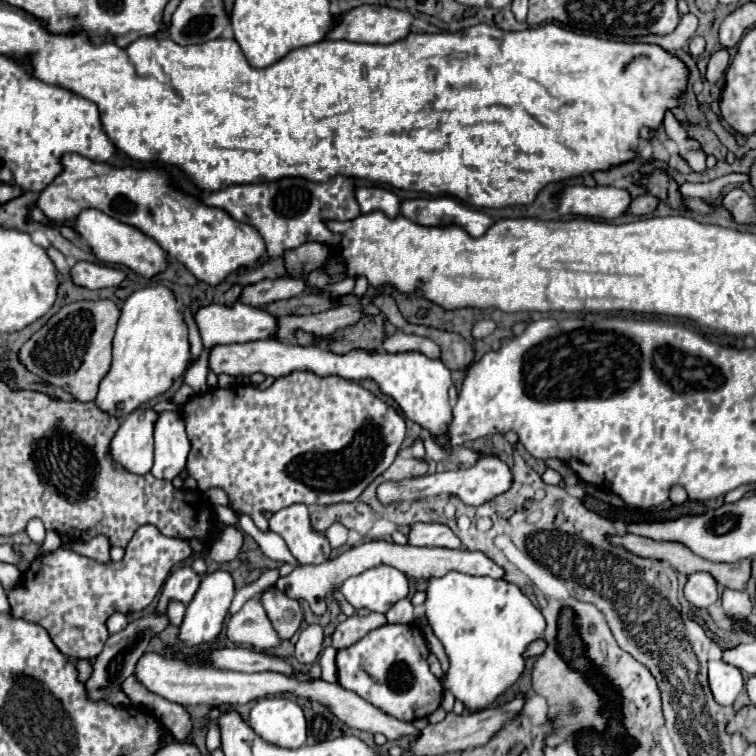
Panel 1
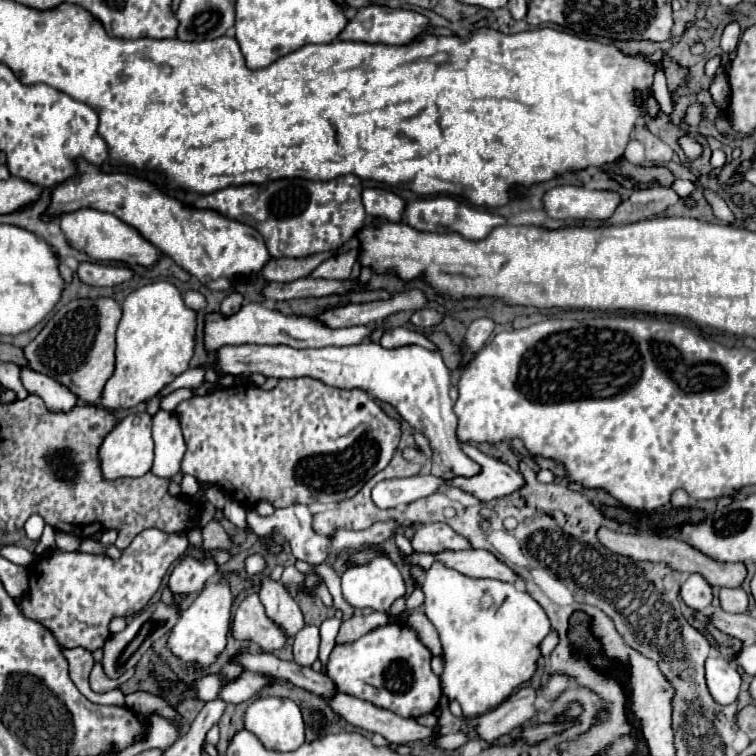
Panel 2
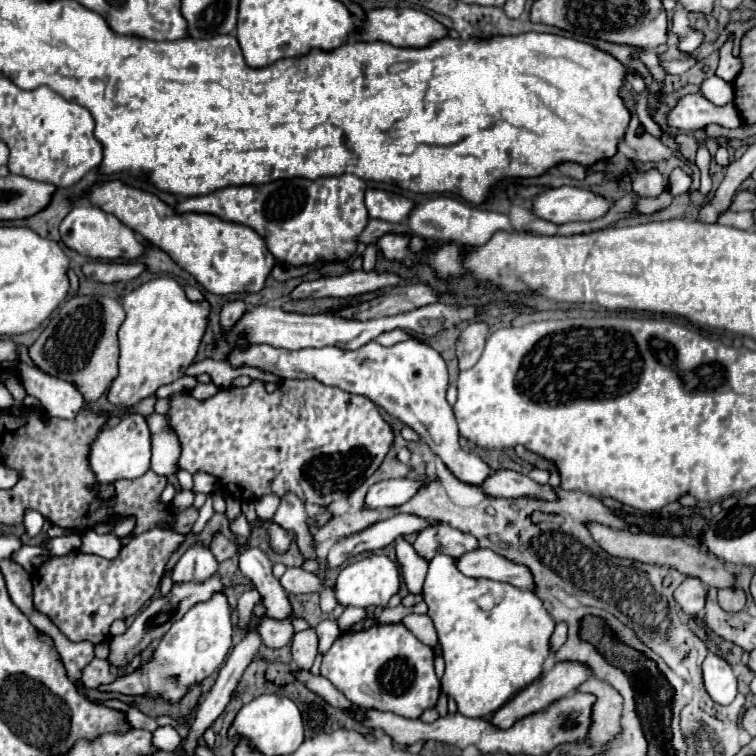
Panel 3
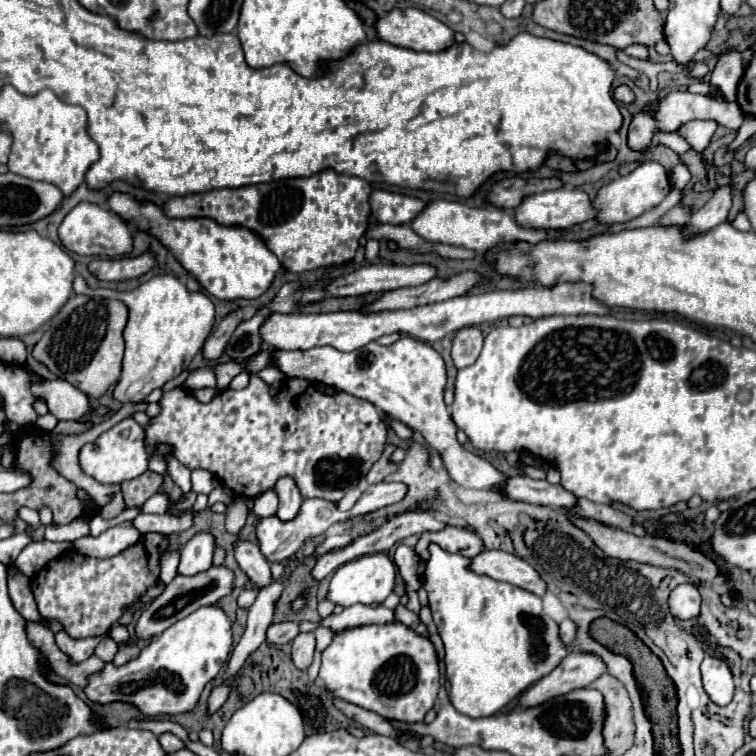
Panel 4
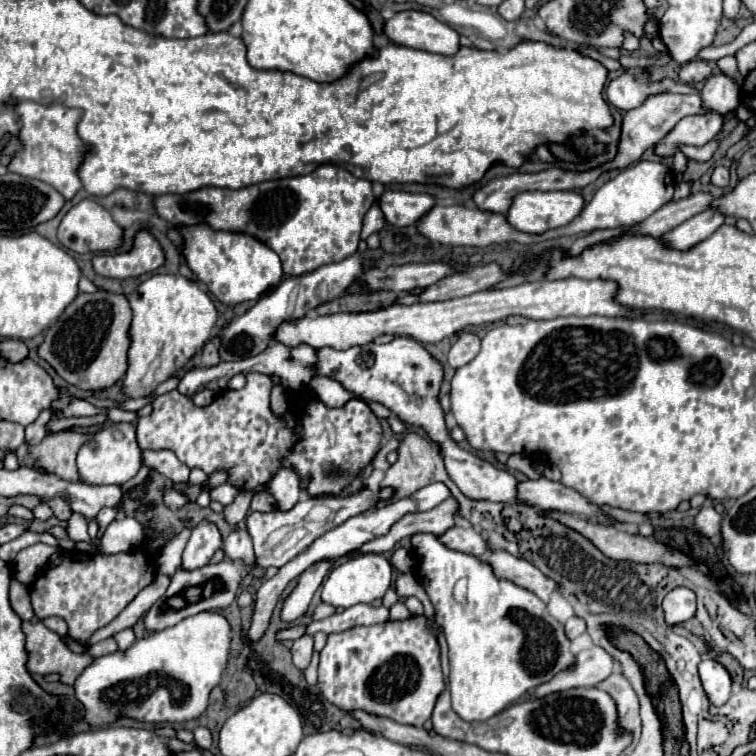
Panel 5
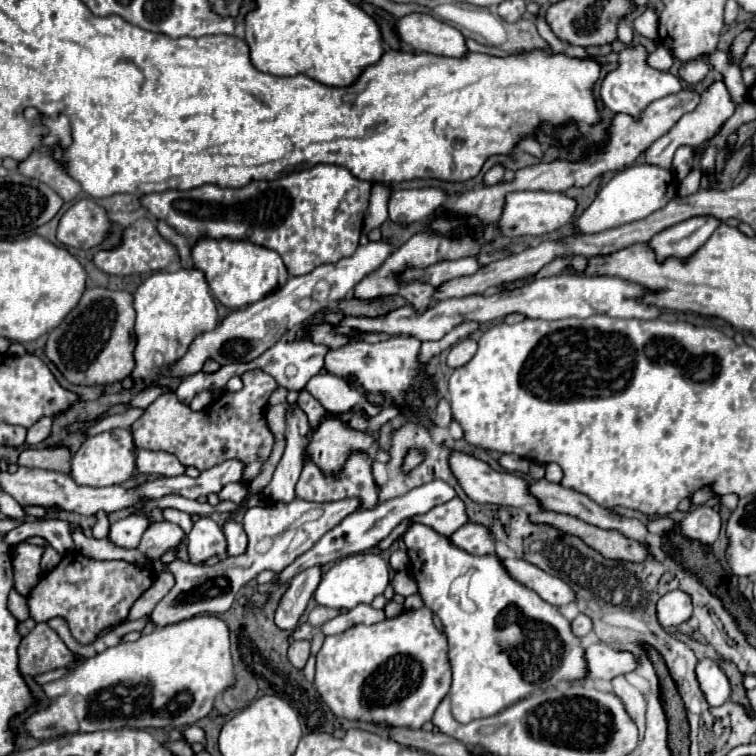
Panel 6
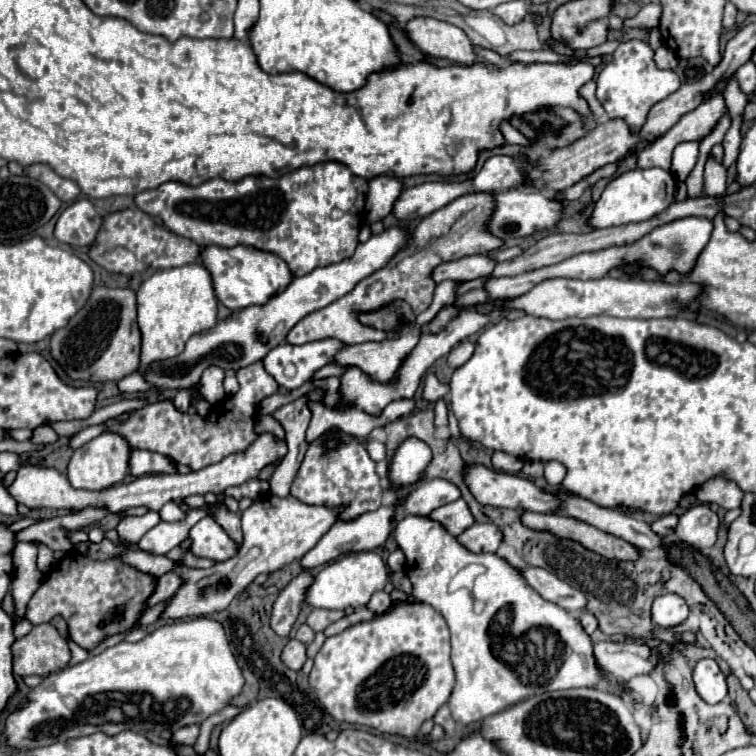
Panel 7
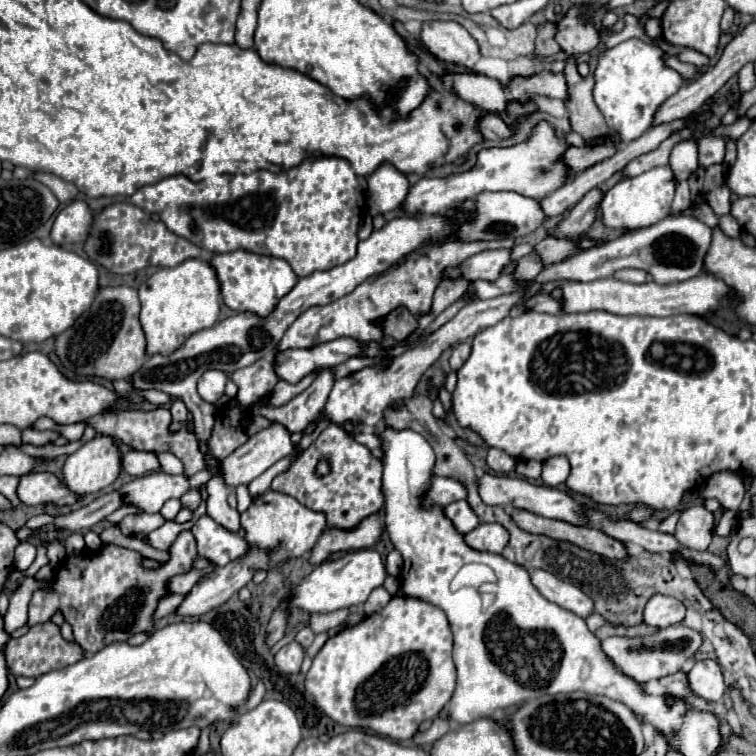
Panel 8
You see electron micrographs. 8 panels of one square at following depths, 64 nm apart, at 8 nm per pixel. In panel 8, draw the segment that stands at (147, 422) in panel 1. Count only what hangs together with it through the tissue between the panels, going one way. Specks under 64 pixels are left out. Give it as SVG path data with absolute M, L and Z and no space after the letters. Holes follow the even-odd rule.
M96 436L80 450L68 456L62 480L76 494L94 494L110 484L122 472L122 450L112 436Z

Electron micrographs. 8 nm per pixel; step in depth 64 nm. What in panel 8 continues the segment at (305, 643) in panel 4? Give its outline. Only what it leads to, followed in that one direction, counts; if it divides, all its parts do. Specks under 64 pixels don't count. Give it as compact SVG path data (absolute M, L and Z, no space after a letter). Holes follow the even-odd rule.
M296 640L288 642L288 644L286 644L284 648L280 648L278 654L276 654L276 664L278 664L278 668L280 668L282 672L290 672L290 674L300 672L302 660L304 660L304 648L302 648Z

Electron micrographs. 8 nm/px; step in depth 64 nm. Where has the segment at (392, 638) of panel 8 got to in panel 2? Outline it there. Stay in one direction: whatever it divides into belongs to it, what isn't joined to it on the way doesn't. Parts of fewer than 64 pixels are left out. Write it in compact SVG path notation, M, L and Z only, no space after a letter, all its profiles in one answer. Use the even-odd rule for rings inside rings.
M406 624L380 626L352 644L336 646L330 654L328 676L340 692L358 696L378 708L386 708L402 718L418 718L434 712L440 704L440 678L430 670L430 650Z

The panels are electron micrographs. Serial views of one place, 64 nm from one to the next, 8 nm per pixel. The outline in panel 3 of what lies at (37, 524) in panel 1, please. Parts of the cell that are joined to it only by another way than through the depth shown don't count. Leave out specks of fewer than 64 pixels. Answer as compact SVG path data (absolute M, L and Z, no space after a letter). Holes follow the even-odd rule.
M36 510L26 512L26 516L24 516L24 528L26 528L26 534L30 538L38 536L42 532L42 526L44 526L44 516L40 512L36 512Z

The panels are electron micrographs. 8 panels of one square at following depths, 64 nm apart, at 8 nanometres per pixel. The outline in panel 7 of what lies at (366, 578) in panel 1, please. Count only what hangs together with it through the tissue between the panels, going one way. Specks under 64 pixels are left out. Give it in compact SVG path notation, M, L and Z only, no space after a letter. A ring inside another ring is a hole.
M356 552L348 554L336 562L330 562L314 576L314 584L308 588L306 602L314 608L328 608L328 610L346 610L366 606L374 592L384 590L388 582L388 568L380 554L376 552Z

